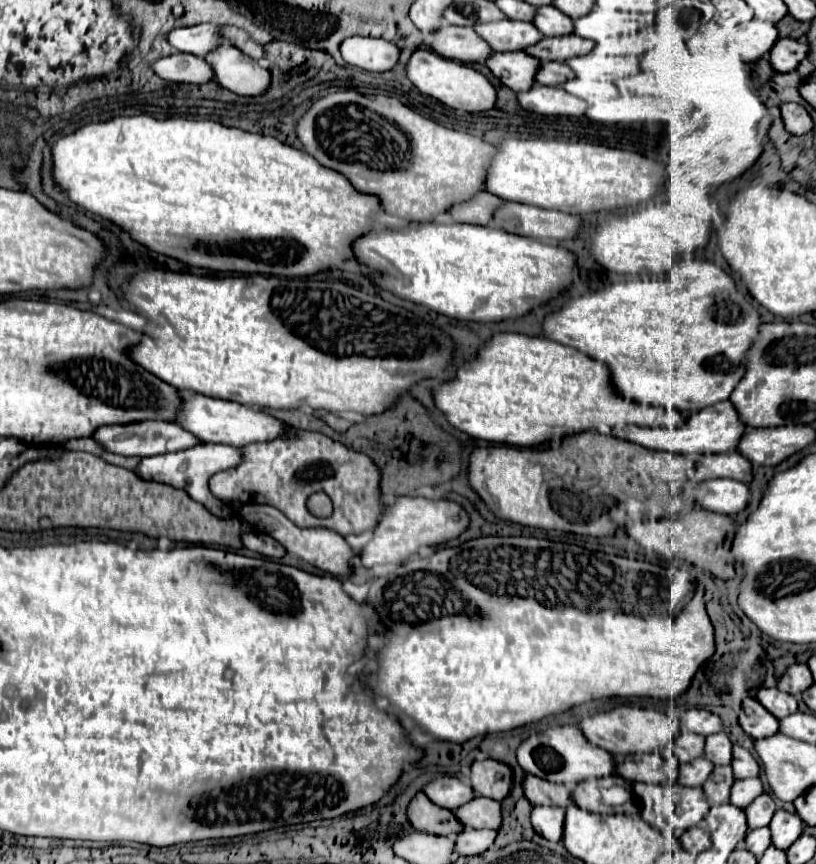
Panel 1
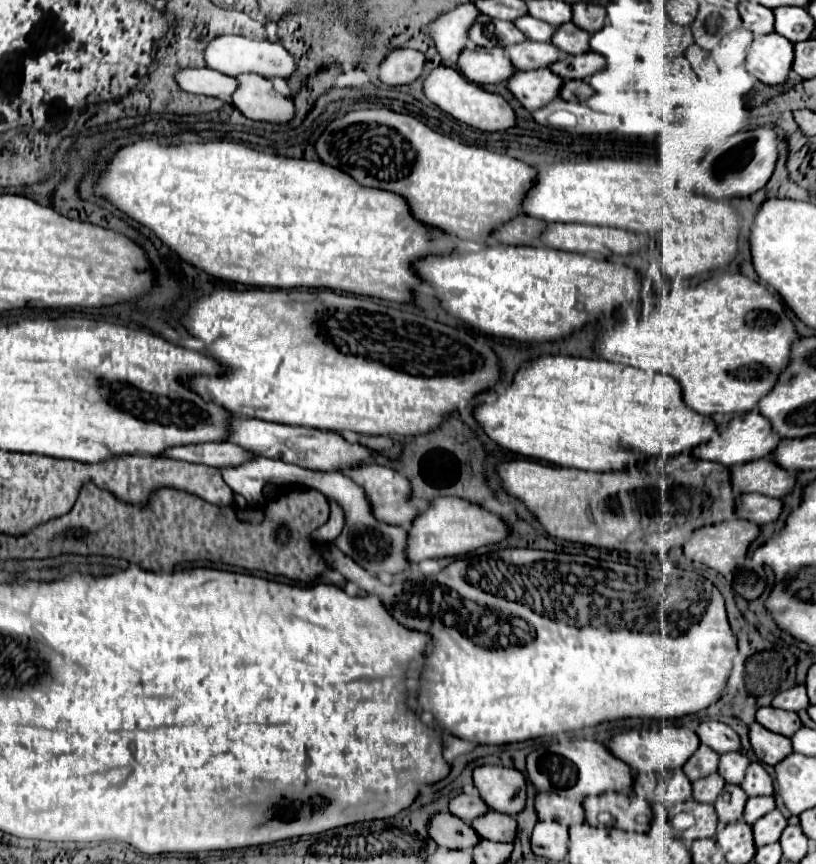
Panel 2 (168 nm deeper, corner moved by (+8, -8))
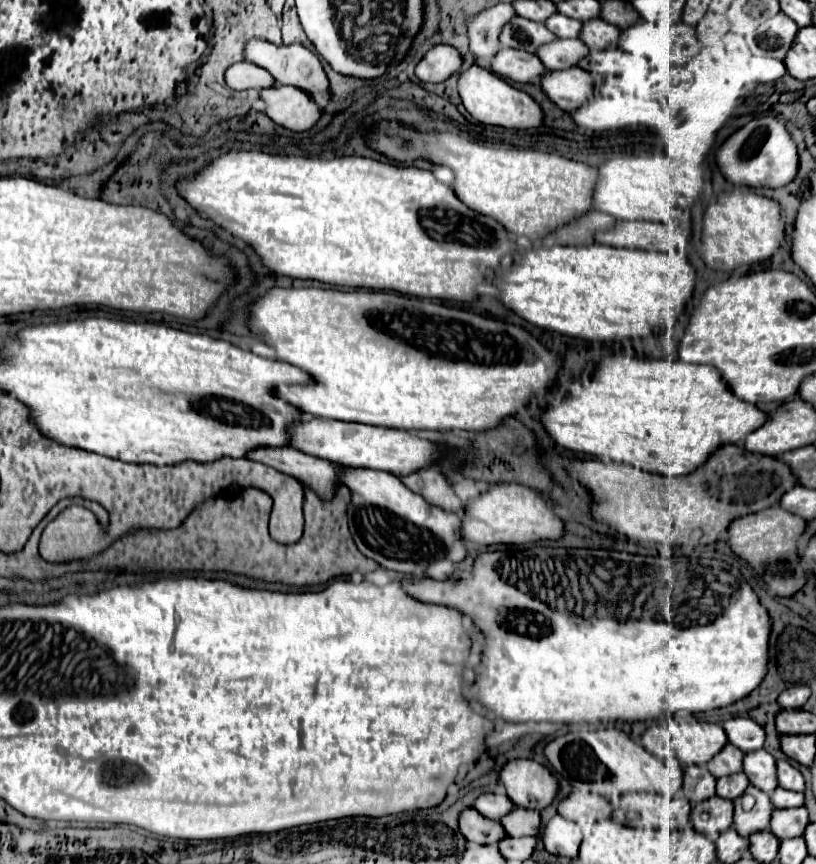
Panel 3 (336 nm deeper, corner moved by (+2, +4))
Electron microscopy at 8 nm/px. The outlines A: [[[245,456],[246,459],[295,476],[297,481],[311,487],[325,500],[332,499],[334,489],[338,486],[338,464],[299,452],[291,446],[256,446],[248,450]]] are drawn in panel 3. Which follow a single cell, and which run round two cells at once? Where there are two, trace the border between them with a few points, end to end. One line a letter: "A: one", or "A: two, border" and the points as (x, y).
A: one

